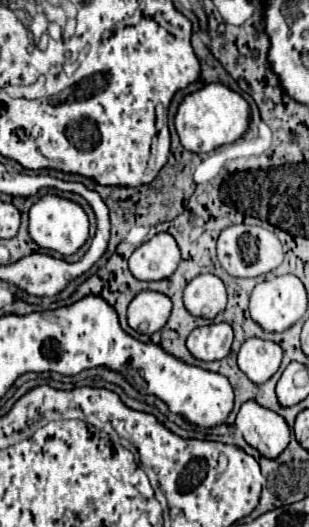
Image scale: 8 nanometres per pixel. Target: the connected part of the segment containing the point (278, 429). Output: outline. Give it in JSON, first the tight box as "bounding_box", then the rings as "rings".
{"bounding_box":[235,400,291,458],"rings":[[[253,400],[241,406],[235,422],[245,442],[259,450],[259,454],[265,458],[277,458],[289,444],[291,432],[287,422],[273,410],[267,410]]]}

